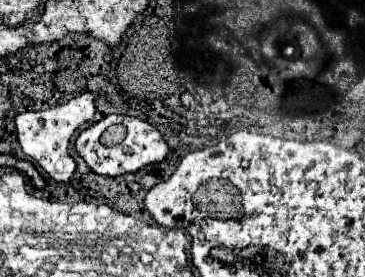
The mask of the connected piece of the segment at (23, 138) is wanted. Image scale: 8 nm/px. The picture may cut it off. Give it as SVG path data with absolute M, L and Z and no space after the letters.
M86 91L74 99L70 99L64 105L56 105L50 107L46 111L28 111L28 113L20 113L16 117L16 129L18 129L18 141L22 151L36 161L54 181L68 181L72 177L72 173L76 171L76 161L72 159L72 155L68 153L68 143L72 133L88 123L96 113L96 95Z

